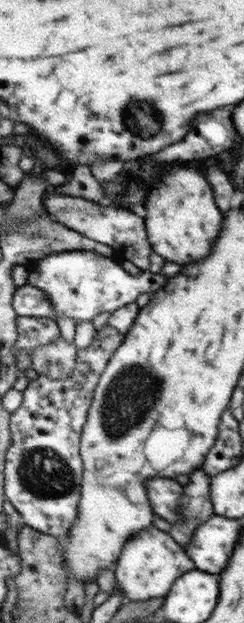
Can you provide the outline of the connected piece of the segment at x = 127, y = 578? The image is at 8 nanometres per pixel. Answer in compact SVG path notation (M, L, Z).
M150 526L144 531L135 533L132 536L132 543L128 543L128 547L124 547L124 555L119 556L120 559L114 569L115 581L123 589L124 595L134 601L164 598L178 577L195 569L195 562L187 555L186 549L170 533L156 529L156 526Z

